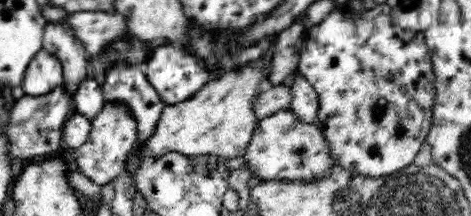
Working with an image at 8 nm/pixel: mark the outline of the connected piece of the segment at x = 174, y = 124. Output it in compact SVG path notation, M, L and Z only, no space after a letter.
M260 61L250 62L246 68L222 74L214 82L202 86L198 94L190 100L174 105L166 105L152 134L127 154L123 170L130 178L136 178L140 160L144 158L160 158L164 154L176 152L186 157L199 154L215 154L227 159L242 156L246 153L247 146L253 136L253 128L258 120L254 116L254 98L264 92L268 87L266 79L260 85Z

